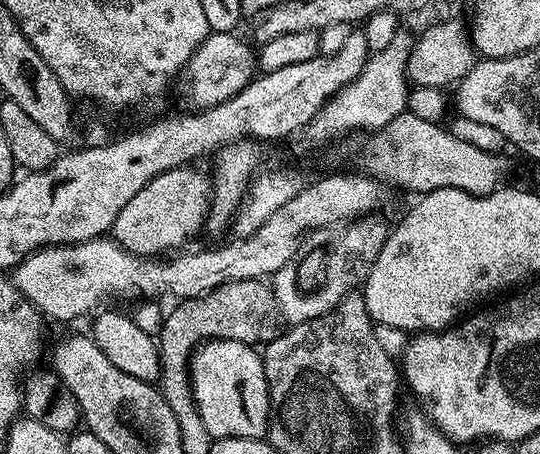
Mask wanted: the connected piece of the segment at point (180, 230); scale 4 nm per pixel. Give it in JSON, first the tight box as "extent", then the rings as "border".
{"extent":[109,164,212,256],"border":[[[188,164],[178,166],[172,170],[167,170],[164,174],[159,174],[149,184],[145,184],[141,188],[141,192],[137,192],[137,196],[133,196],[133,200],[129,200],[129,204],[125,204],[125,208],[121,208],[121,212],[117,212],[117,220],[113,220],[109,231],[110,237],[114,238],[119,246],[123,246],[131,254],[141,254],[144,256],[159,256],[170,246],[183,246],[199,229],[204,229],[205,223],[209,218],[211,209],[211,184],[212,179],[203,170],[198,170],[198,165]]]}

